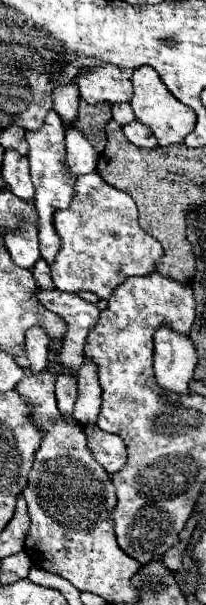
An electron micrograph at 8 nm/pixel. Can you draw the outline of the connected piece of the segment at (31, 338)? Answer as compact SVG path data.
M30 328L26 332L26 356L30 362L30 374L42 374L46 370L48 356L48 336L42 328Z

